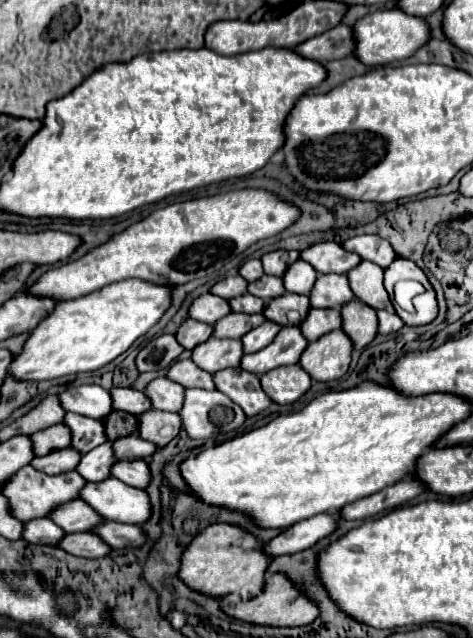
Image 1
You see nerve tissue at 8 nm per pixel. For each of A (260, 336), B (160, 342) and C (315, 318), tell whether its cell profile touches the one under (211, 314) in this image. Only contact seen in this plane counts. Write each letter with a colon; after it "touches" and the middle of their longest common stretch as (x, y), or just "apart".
A: apart
B: apart
C: apart

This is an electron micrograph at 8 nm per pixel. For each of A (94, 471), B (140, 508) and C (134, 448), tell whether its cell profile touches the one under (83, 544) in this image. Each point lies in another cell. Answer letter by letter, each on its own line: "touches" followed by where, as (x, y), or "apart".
A: apart
B: apart
C: apart

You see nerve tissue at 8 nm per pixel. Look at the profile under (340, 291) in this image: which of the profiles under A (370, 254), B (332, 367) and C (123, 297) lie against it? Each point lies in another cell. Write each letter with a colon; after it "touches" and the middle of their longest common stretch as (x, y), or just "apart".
A: apart
B: apart
C: apart

